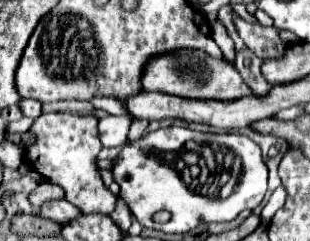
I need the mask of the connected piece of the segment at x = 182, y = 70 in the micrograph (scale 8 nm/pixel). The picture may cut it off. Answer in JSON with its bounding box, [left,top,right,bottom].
[142,51,254,101]

